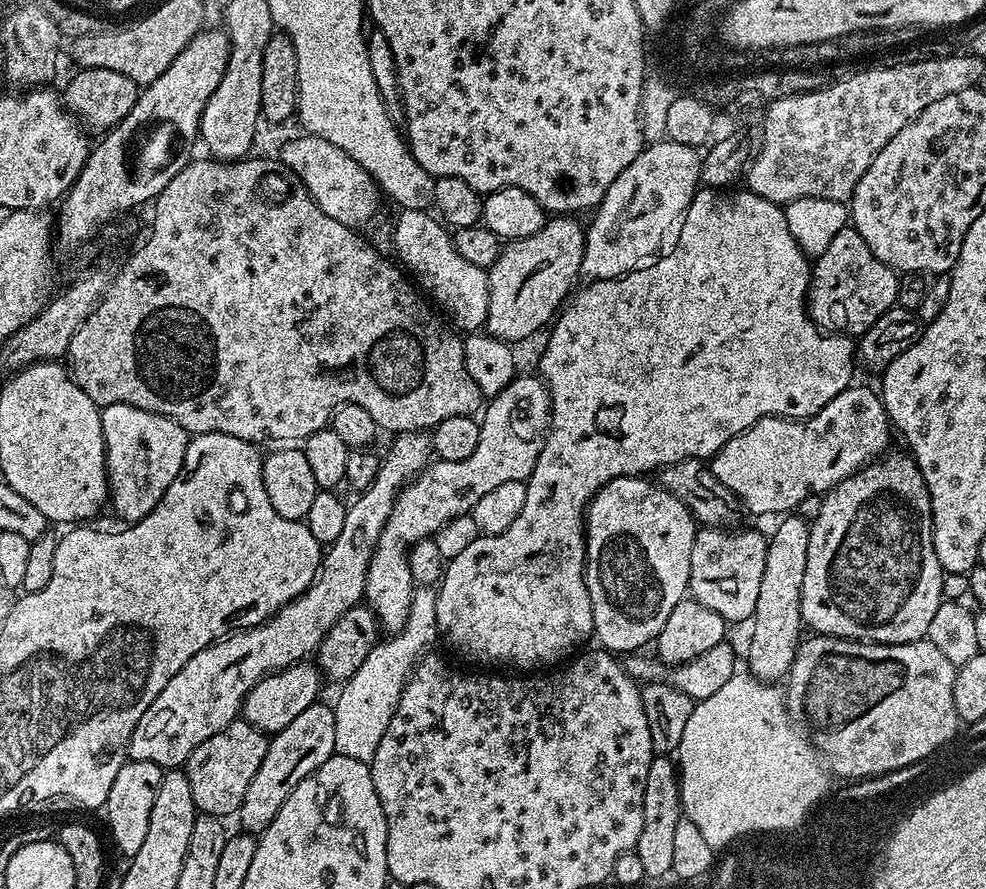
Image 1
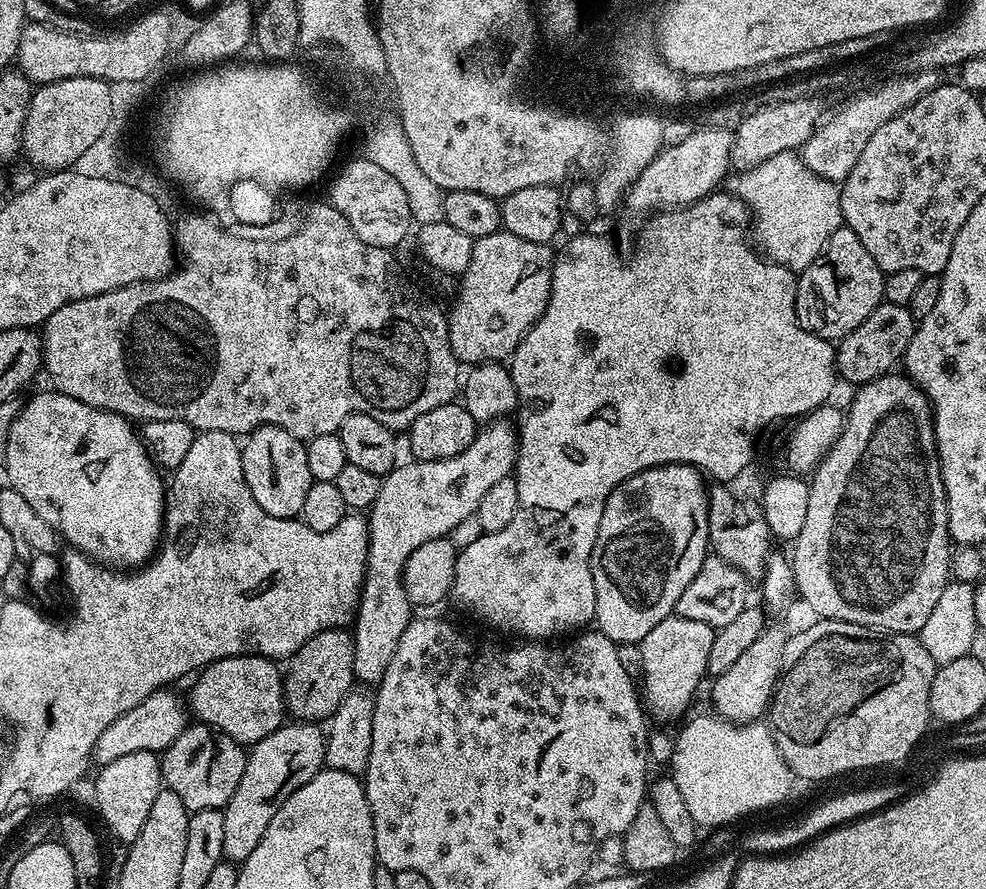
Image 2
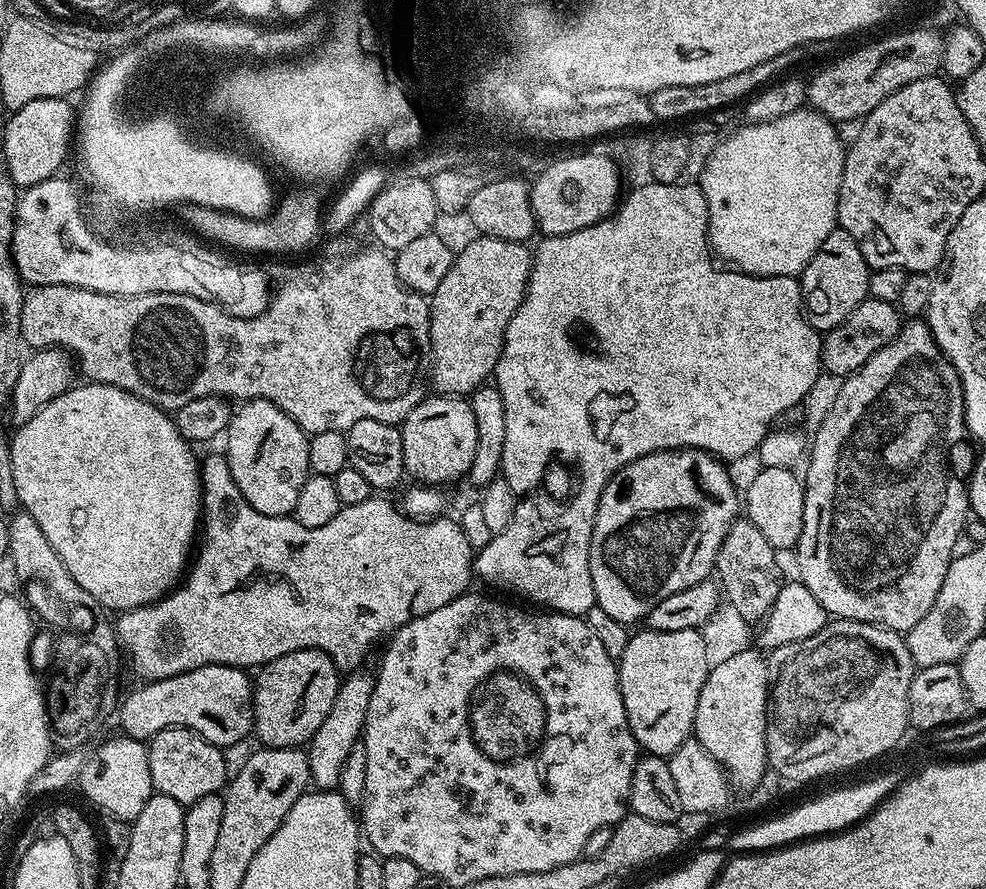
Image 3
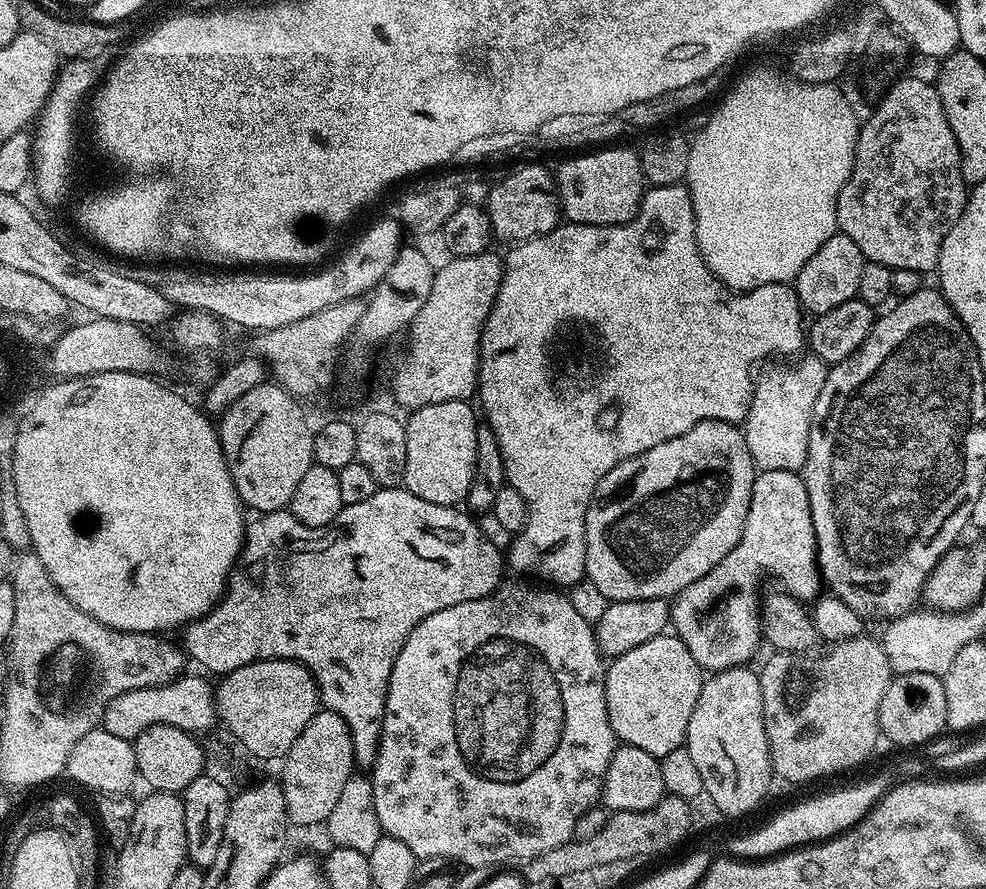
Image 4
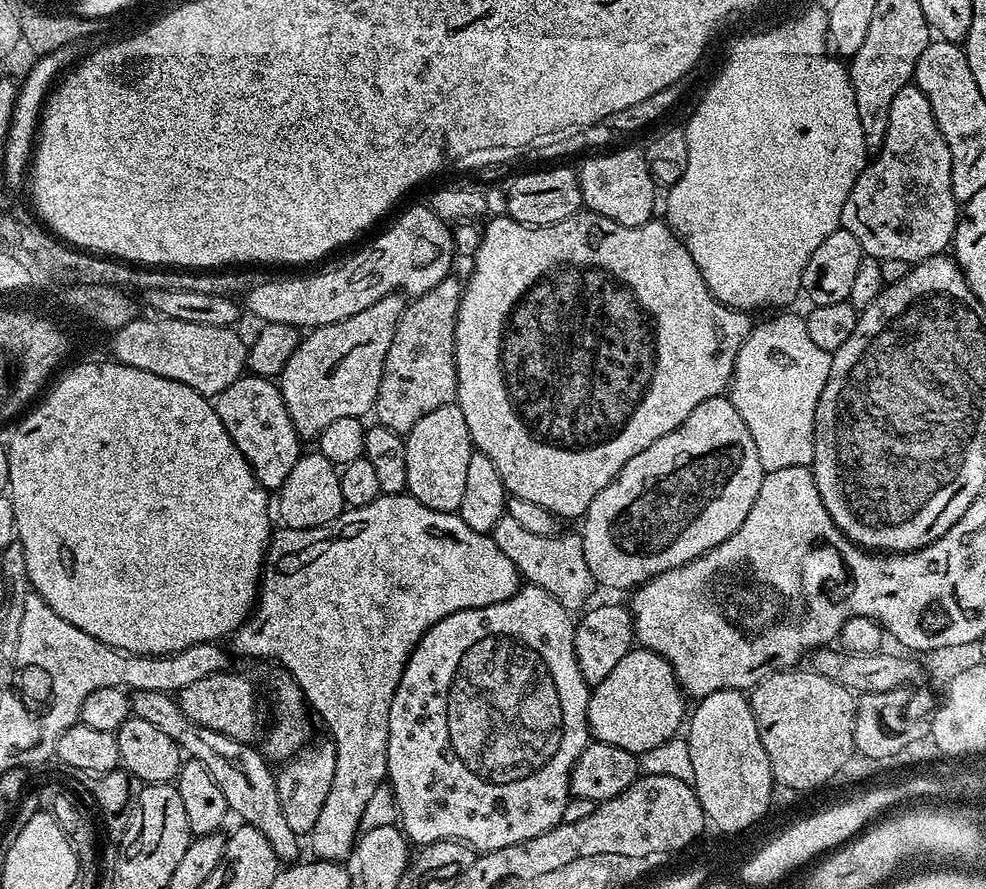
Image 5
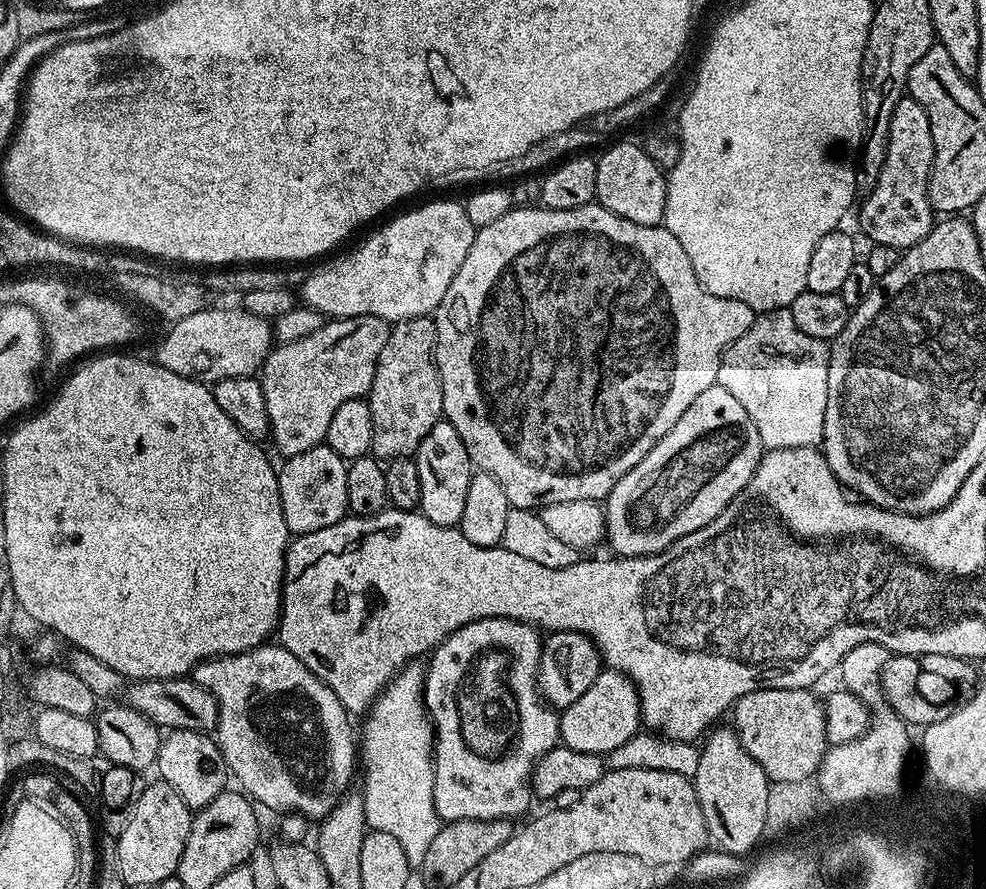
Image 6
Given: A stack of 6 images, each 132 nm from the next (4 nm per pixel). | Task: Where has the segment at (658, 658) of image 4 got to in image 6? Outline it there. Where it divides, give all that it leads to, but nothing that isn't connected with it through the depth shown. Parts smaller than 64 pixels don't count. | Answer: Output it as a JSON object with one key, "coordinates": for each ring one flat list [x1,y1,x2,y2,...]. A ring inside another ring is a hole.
{"coordinates":[[601,670,590,690,578,698,569,708,559,713,560,744,582,754,594,754,604,758,618,750,622,742,630,742,641,731,640,696,632,679,615,670]]}

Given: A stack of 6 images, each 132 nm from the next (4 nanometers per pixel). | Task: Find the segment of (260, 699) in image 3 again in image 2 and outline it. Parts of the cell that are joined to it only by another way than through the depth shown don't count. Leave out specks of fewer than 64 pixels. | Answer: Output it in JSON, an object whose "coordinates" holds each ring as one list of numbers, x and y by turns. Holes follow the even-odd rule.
{"coordinates":[[344,628,322,630,310,638,290,657,284,678,284,706,287,715,296,722,324,722,338,710,348,693,353,691,354,642,351,631]]}

